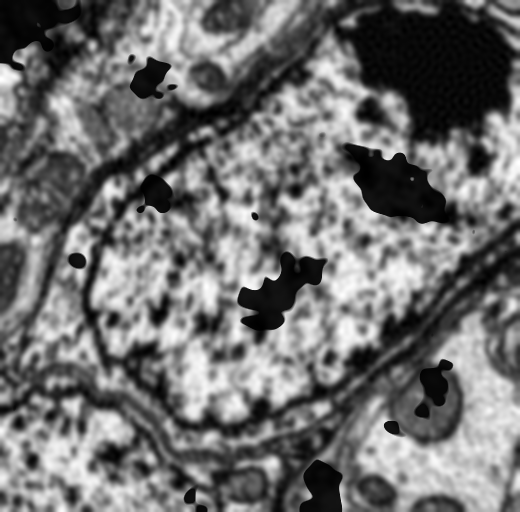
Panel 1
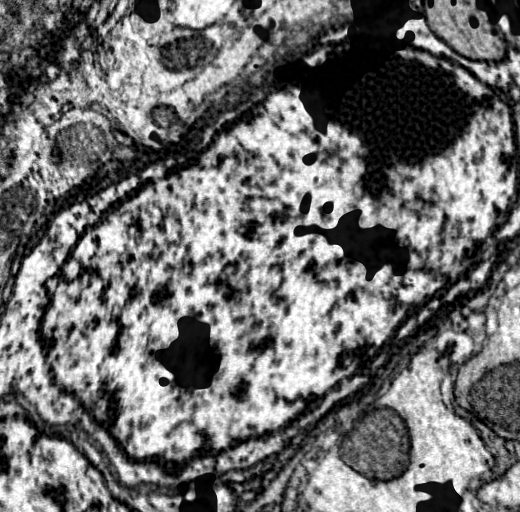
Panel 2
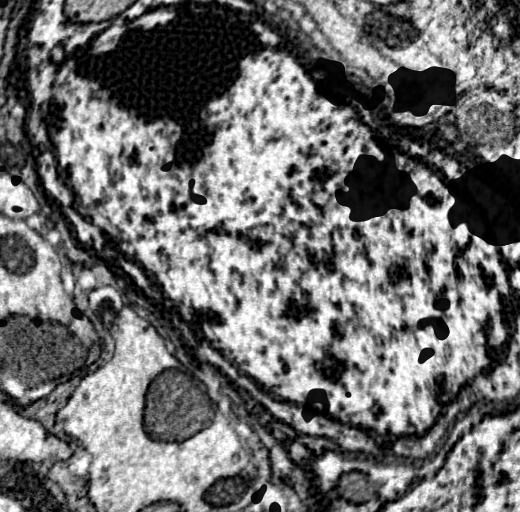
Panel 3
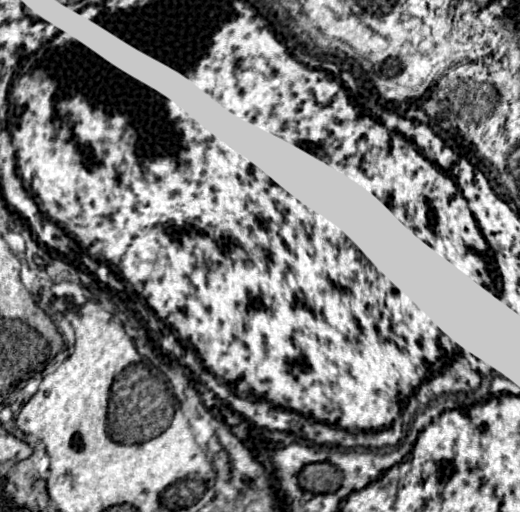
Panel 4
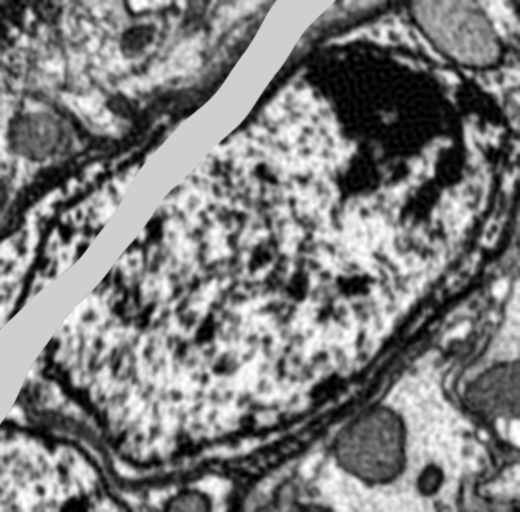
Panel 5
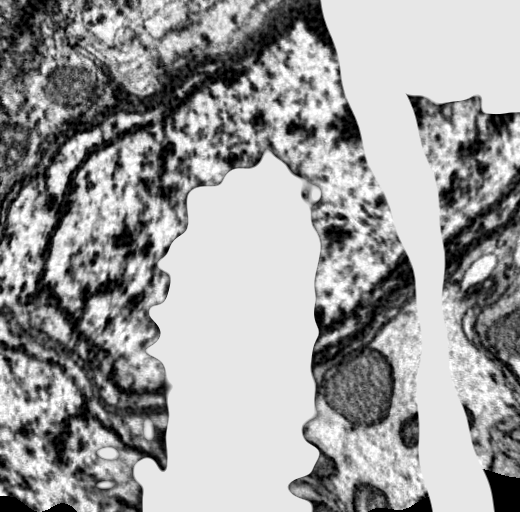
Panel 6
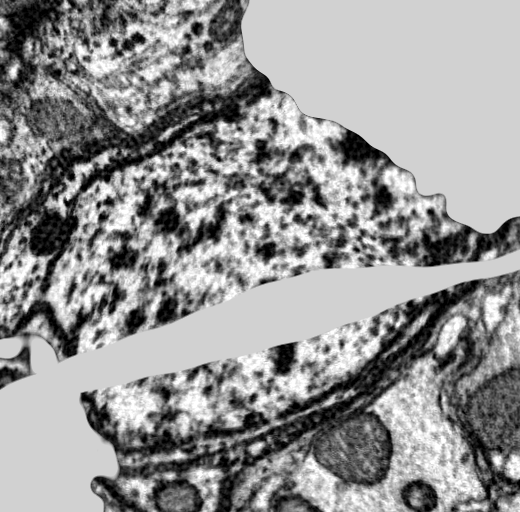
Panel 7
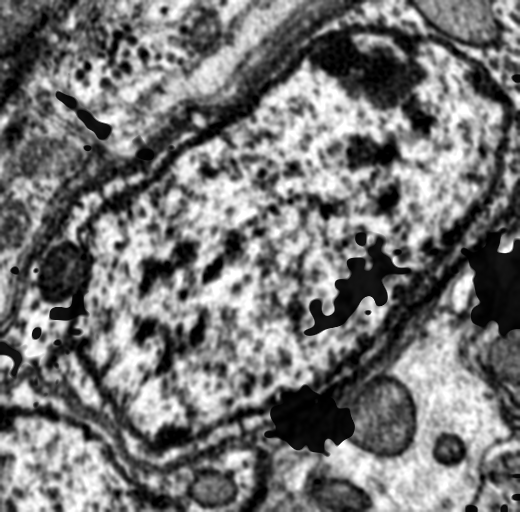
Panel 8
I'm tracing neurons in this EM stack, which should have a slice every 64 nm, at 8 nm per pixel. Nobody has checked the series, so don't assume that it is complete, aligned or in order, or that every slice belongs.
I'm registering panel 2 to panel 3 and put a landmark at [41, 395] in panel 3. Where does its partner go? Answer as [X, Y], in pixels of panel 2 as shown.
[514, 438]

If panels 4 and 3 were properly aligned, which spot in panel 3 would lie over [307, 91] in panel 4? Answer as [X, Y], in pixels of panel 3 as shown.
[326, 120]

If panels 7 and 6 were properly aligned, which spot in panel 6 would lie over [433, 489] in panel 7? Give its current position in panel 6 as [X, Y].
[472, 407]

